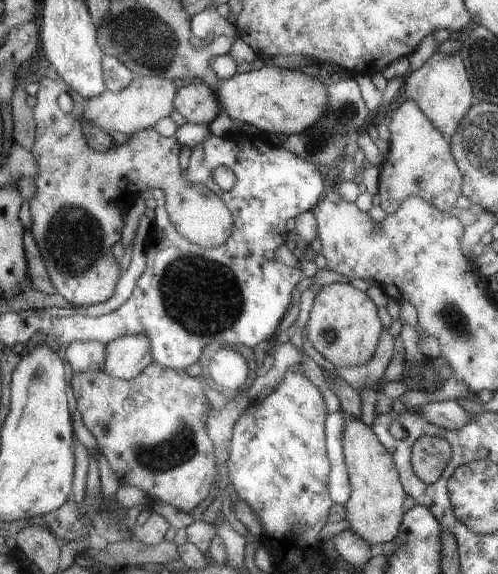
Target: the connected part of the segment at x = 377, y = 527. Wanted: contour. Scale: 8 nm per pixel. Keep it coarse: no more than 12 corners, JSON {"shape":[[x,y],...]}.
{"shape":[[345,414],[349,528],[375,551],[402,527],[403,487],[374,428]]}

